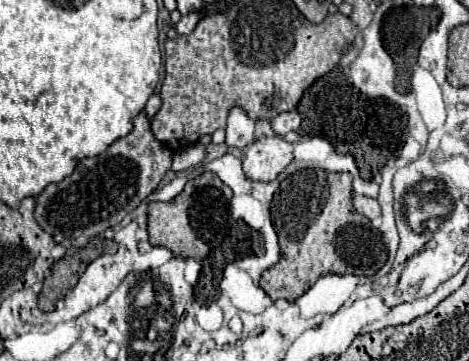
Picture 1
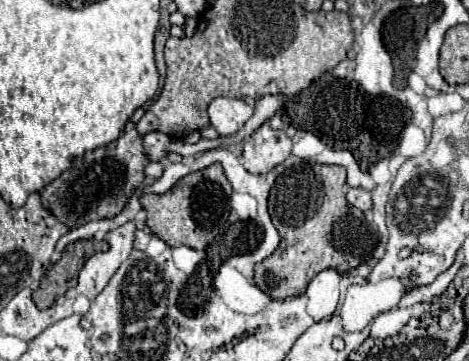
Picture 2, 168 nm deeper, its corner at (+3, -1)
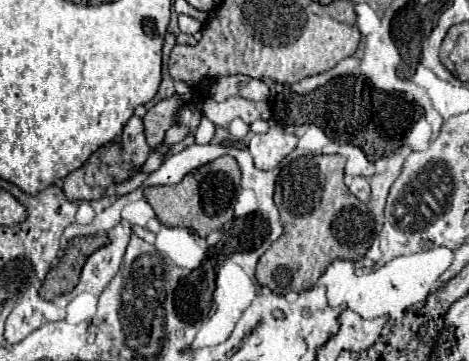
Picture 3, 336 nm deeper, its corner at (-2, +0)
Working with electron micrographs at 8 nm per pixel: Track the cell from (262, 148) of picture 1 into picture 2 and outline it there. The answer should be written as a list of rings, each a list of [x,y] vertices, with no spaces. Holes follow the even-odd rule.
[[[263,123],[249,139],[245,139],[241,161],[249,173],[269,173],[283,163],[289,153],[291,139],[283,131],[271,129],[269,123]]]

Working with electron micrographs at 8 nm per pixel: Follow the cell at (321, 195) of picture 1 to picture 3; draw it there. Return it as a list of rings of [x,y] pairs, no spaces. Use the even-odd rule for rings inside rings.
[[[302,156],[292,160],[280,172],[284,182],[284,202],[280,220],[284,226],[282,238],[274,242],[260,258],[256,280],[274,294],[302,292],[312,288],[316,280],[334,260],[356,262],[364,258],[376,230],[374,218],[344,184],[344,156]]]

